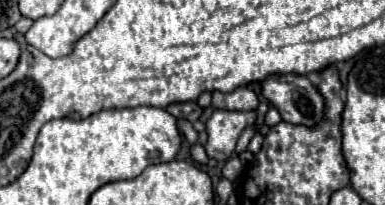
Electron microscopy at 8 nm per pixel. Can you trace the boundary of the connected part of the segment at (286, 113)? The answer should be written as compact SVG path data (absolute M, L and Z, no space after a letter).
M269 76L261 82L261 94L291 124L313 126L323 118L323 96L307 76Z

